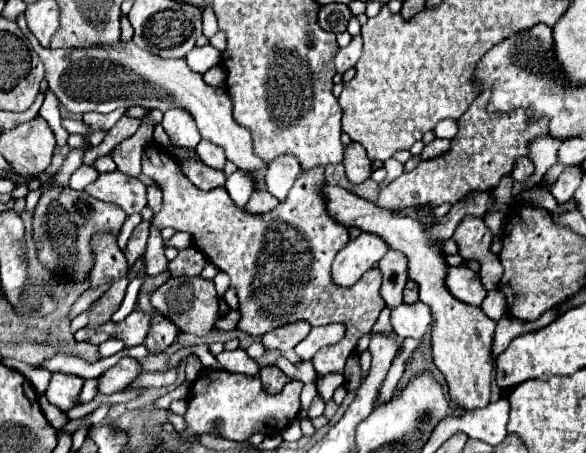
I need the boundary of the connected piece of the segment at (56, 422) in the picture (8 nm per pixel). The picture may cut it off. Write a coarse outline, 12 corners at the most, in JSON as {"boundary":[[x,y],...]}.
{"boundary":[[43,395],[41,409],[53,427],[63,427],[67,417]]}

